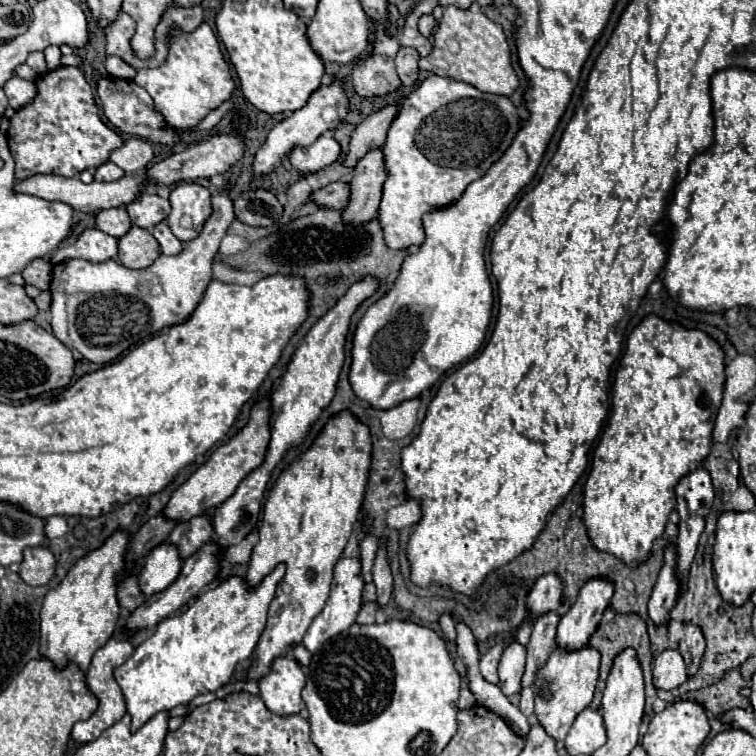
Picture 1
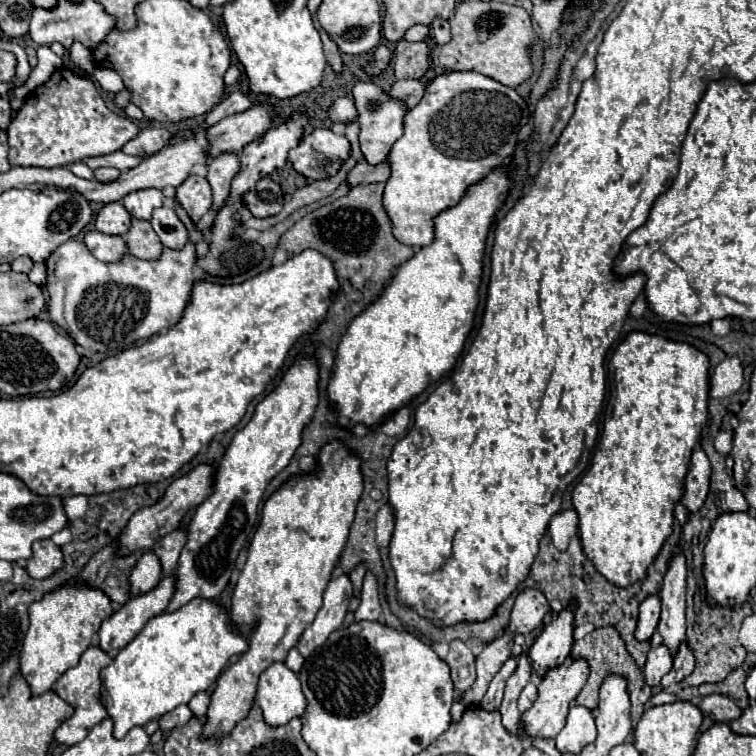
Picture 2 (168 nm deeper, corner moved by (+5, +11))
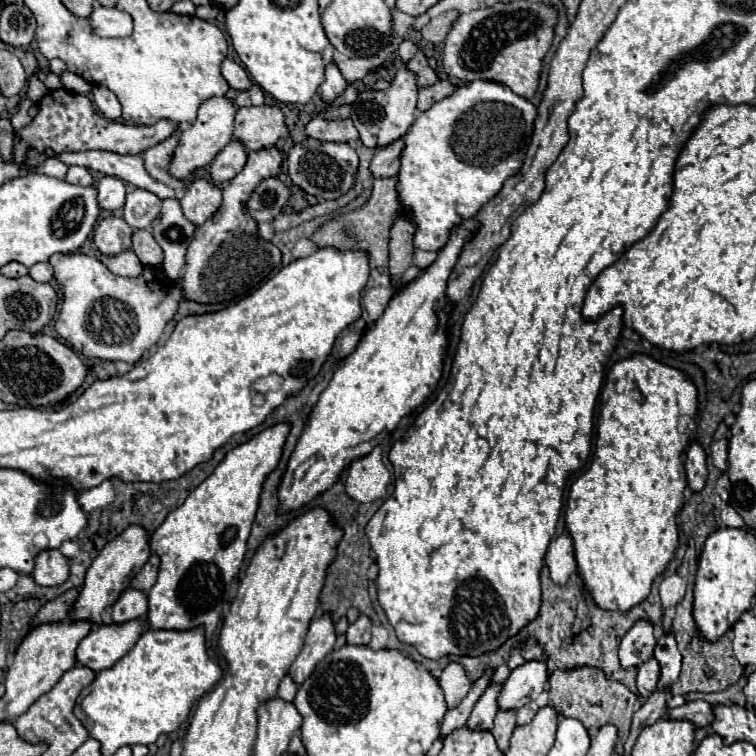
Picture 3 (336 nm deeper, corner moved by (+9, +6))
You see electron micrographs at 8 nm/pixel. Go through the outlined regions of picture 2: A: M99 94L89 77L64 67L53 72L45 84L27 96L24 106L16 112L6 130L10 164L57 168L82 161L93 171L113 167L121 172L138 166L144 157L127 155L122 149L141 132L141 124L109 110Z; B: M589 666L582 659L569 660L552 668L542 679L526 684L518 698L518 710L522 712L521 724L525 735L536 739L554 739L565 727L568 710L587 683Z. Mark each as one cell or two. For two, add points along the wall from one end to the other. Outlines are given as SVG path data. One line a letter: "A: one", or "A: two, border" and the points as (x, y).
A: two, border (121, 151), (117, 150), (111, 153), (85, 157), (81, 160)
B: two, border (538, 682), (536, 697), (522, 713)

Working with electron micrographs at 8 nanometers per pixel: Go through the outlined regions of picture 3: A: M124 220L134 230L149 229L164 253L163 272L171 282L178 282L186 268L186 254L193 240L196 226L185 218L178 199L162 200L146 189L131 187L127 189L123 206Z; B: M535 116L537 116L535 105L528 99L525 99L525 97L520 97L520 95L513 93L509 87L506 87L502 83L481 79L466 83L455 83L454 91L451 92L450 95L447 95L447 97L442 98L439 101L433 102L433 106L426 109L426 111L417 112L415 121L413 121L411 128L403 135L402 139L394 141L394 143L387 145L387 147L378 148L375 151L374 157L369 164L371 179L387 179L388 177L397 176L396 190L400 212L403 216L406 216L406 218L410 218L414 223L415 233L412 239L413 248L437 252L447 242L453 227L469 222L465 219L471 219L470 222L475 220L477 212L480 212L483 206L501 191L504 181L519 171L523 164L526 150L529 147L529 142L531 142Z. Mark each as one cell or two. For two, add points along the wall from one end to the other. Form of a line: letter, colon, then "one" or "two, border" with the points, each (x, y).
A: two, border (162, 200), (161, 208), (152, 220), (149, 228)
B: two, border (402, 139), (403, 144), (400, 150), (400, 165), (397, 175)

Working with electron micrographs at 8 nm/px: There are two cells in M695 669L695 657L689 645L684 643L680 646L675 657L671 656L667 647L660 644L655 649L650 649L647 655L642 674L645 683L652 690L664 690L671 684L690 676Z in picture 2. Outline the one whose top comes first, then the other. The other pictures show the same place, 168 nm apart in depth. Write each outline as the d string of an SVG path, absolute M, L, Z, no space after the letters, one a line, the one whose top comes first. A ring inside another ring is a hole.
M684 643L680 646L679 652L677 652L673 659L671 671L663 676L659 690L669 688L669 686L675 682L680 684L681 680L692 674L693 669L695 669L695 657L693 651L689 648L689 645Z
M660 644L660 646L657 646L653 650L650 649L644 668L642 668L642 674L645 678L645 683L652 690L659 689L663 676L671 671L673 659L674 657L671 656L668 648L664 644Z

